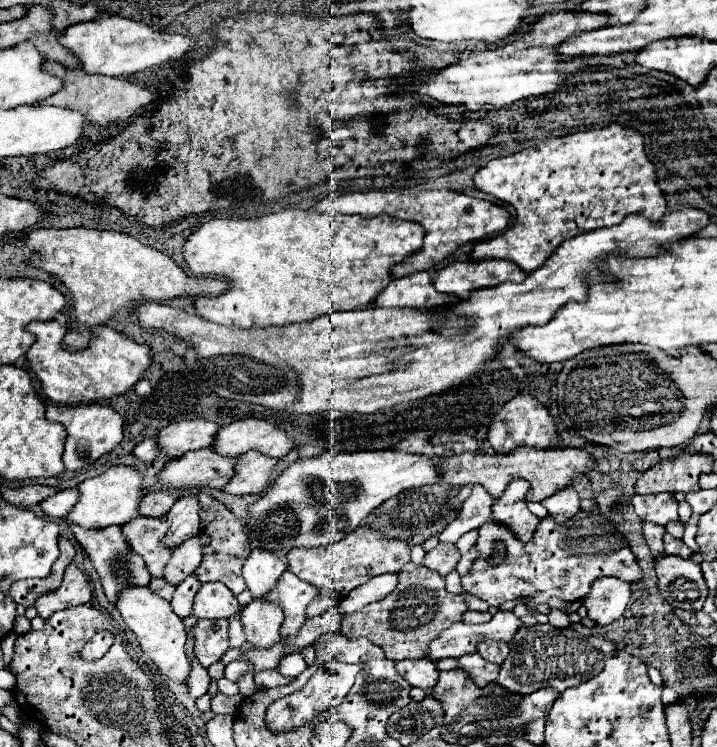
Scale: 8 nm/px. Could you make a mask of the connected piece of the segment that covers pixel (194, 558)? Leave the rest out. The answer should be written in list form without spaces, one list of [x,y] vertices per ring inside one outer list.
[[[194,536],[186,540],[182,546],[174,548],[172,560],[168,560],[164,568],[164,580],[178,586],[180,582],[184,582],[186,576],[190,576],[198,568],[200,562],[202,562],[202,546],[200,538]]]

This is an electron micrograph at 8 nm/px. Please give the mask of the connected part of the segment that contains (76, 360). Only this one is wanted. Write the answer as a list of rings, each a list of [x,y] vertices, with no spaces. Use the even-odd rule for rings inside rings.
[[[54,320],[30,322],[26,324],[26,330],[36,336],[36,342],[26,352],[28,366],[40,380],[44,396],[56,404],[76,406],[124,394],[142,378],[150,364],[150,348],[146,344],[136,344],[132,338],[112,328],[92,330],[90,344],[84,348],[84,352],[66,352],[60,346],[66,326]]]

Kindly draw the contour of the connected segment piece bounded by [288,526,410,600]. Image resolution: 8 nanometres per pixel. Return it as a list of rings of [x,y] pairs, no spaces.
[[[362,526],[350,532],[344,540],[324,546],[324,548],[294,548],[288,552],[288,570],[300,580],[314,584],[322,594],[336,600],[348,596],[350,590],[366,584],[370,578],[400,572],[410,562],[410,548],[400,540],[386,540],[372,532],[372,528]]]

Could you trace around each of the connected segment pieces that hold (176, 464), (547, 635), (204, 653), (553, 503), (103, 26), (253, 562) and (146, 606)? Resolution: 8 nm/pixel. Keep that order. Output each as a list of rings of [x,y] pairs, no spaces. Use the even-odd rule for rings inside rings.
[[[212,448],[186,452],[184,456],[170,460],[156,480],[168,490],[192,490],[192,488],[222,488],[232,478],[234,458],[216,454]]]
[[[536,624],[530,628],[520,628],[510,642],[510,654],[500,666],[498,684],[512,692],[528,696],[540,688],[552,686],[558,692],[572,688],[600,674],[606,662],[606,654],[600,650],[602,636],[584,636],[572,628],[554,628],[550,624]]]
[[[198,620],[192,628],[194,654],[204,668],[218,662],[228,646],[228,620]]]
[[[568,486],[560,492],[554,492],[546,500],[542,500],[542,506],[556,520],[556,524],[564,524],[580,510],[580,498],[578,498],[578,492],[572,486]]]
[[[100,16],[90,22],[74,24],[72,28],[66,28],[60,34],[60,44],[68,48],[76,58],[80,58],[82,70],[88,74],[102,74],[102,76],[130,76],[136,72],[142,72],[146,68],[158,66],[168,62],[170,58],[180,58],[190,46],[194,46],[194,40],[180,34],[166,34],[156,32],[144,22],[136,22],[122,16]]]
[[[254,550],[246,558],[242,570],[252,598],[264,598],[276,586],[276,580],[280,580],[282,572],[286,570],[286,562],[272,552]]]
[[[124,588],[118,596],[118,604],[116,608],[120,610],[126,626],[134,632],[140,648],[148,654],[148,658],[158,666],[158,670],[168,676],[170,680],[178,682],[178,684],[186,684],[188,676],[190,676],[190,662],[188,656],[184,652],[184,644],[186,644],[186,628],[182,624],[182,618],[178,618],[172,608],[170,602],[152,594],[150,588]]]

